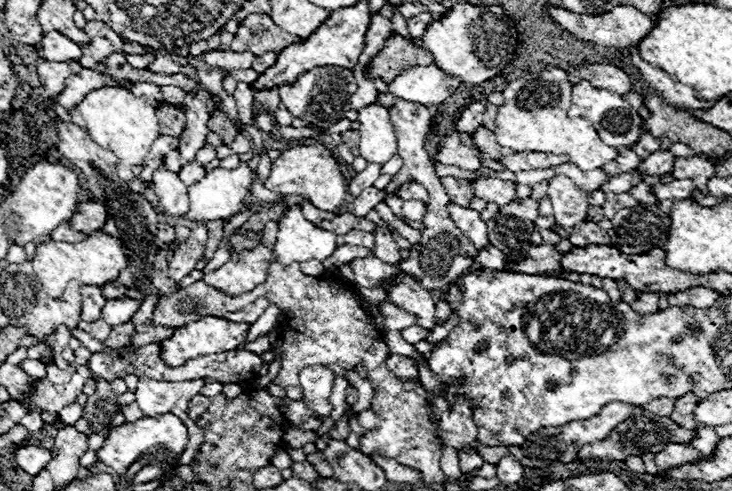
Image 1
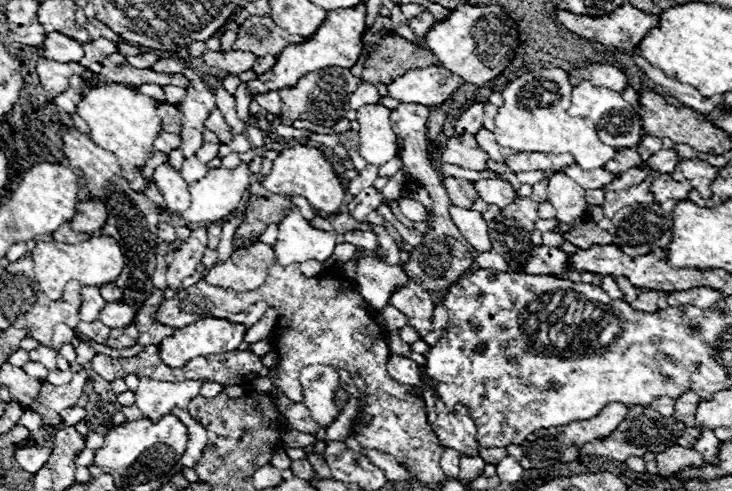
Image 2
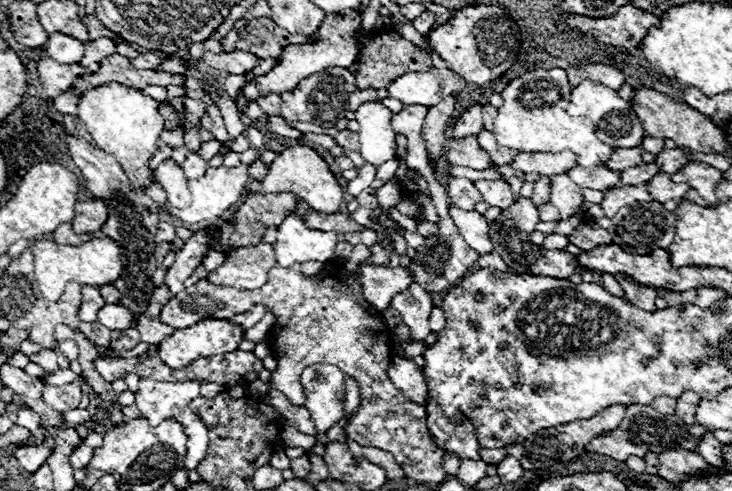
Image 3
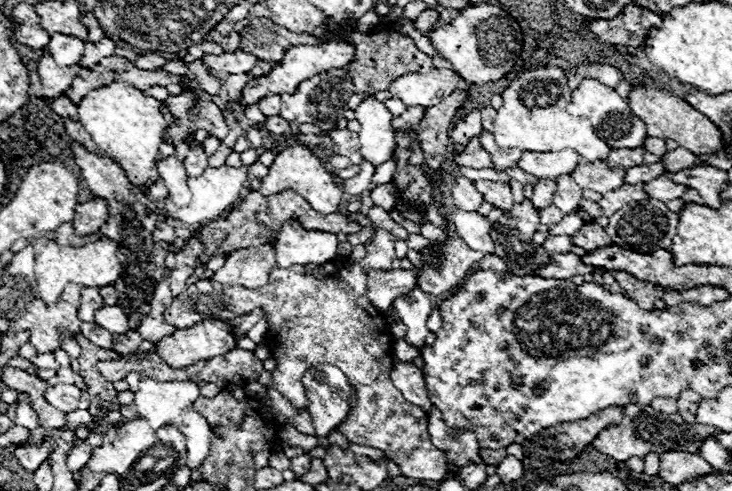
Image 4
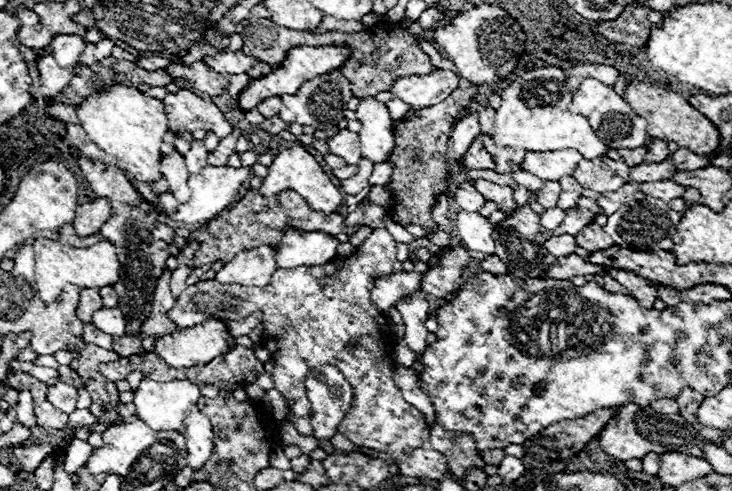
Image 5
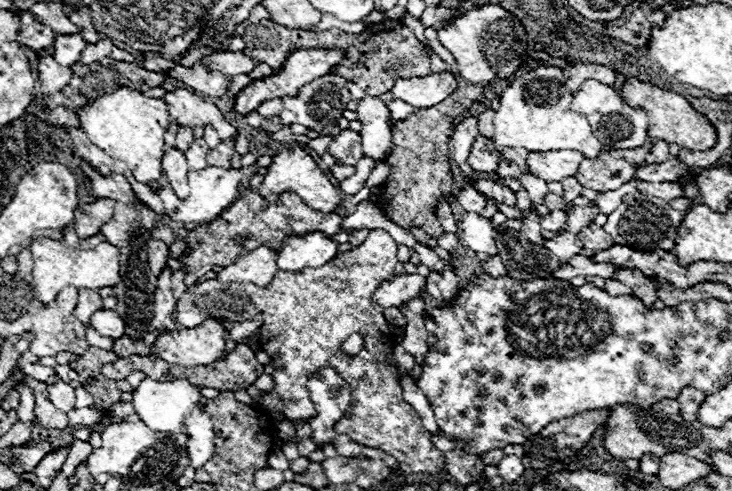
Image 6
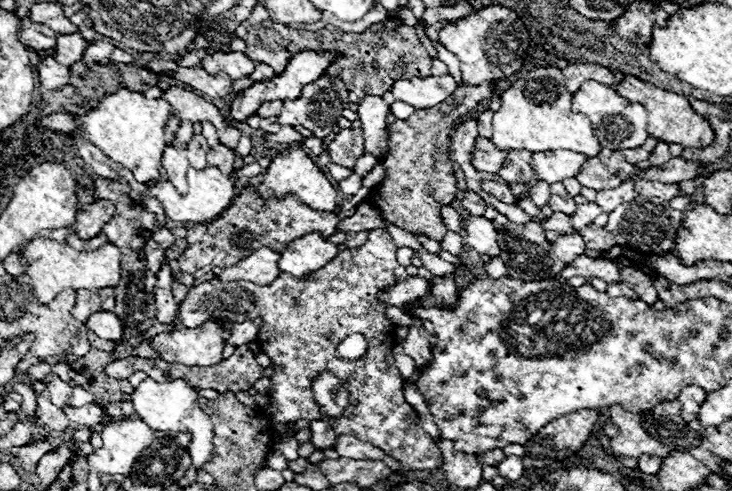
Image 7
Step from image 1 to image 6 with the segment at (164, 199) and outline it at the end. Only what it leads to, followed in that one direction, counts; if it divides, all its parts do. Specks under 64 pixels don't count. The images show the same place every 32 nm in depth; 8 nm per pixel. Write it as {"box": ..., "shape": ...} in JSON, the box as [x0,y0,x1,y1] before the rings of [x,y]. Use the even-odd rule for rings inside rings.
{"box":[162,148,188,198],"shape":[[[172,148],[172,150],[164,152],[162,170],[164,170],[168,182],[172,184],[174,192],[178,194],[178,198],[186,198],[188,196],[188,162],[186,162],[186,154],[178,148]]]}

